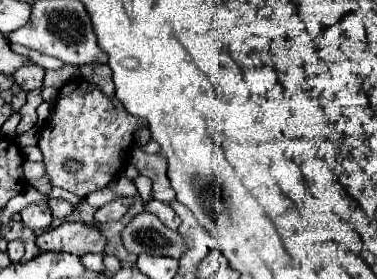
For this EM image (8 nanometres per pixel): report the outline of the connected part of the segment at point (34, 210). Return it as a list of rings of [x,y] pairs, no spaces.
[[[32,203],[32,205],[24,207],[20,211],[20,215],[22,215],[22,223],[32,229],[46,229],[52,223],[48,203]]]

